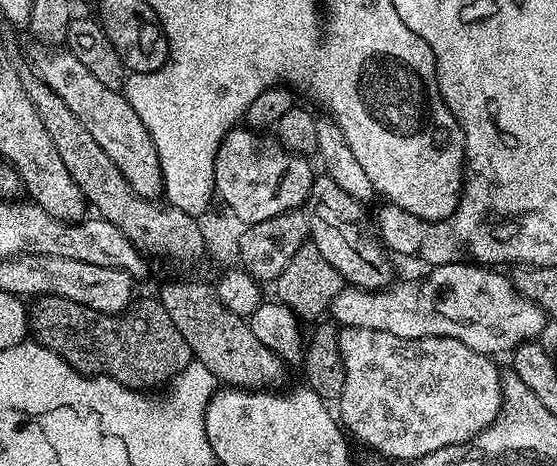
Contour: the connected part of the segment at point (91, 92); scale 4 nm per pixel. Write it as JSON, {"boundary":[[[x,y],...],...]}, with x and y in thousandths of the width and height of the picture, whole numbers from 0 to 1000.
{"boundary":[[[81,101],[66,105],[56,131],[84,187],[92,187],[92,195],[99,195],[99,204],[106,204],[120,230],[127,230],[142,264],[149,264],[149,273],[163,281],[171,307],[178,307],[178,315],[199,333],[199,350],[221,367],[221,384],[235,393],[251,423],[287,425],[296,403],[289,343],[264,273],[257,273],[235,221],[228,221],[223,197],[185,187],[185,178],[178,178],[178,170],[171,170],[171,161],[163,161],[163,152],[156,152],[156,144],[149,144],[149,135],[142,135],[142,127],[122,109],[93,109]]]}

